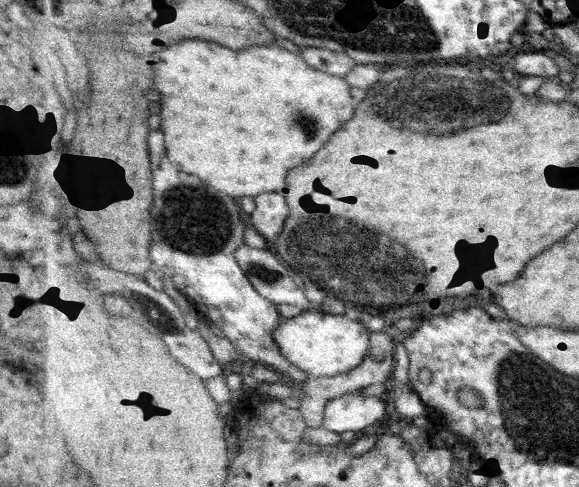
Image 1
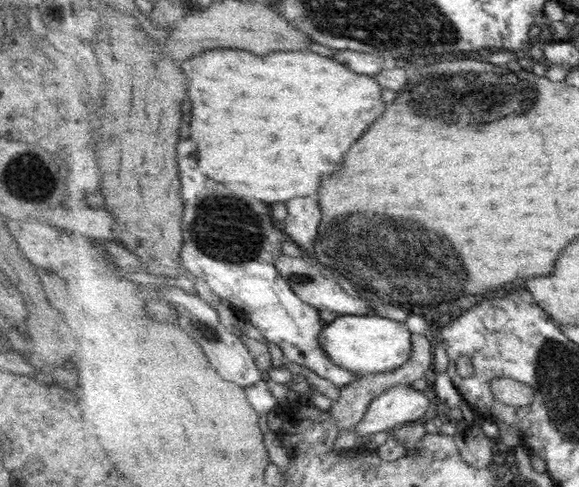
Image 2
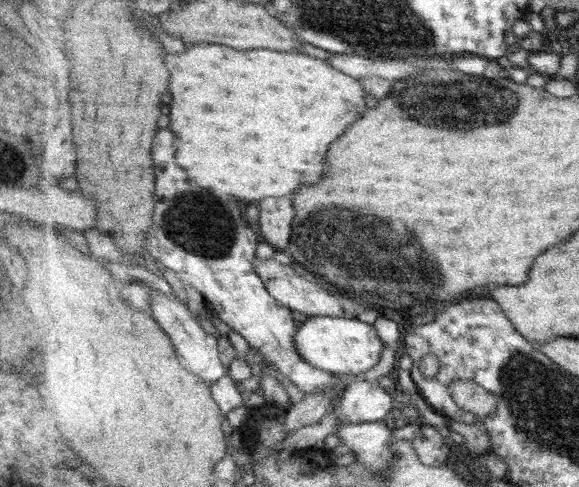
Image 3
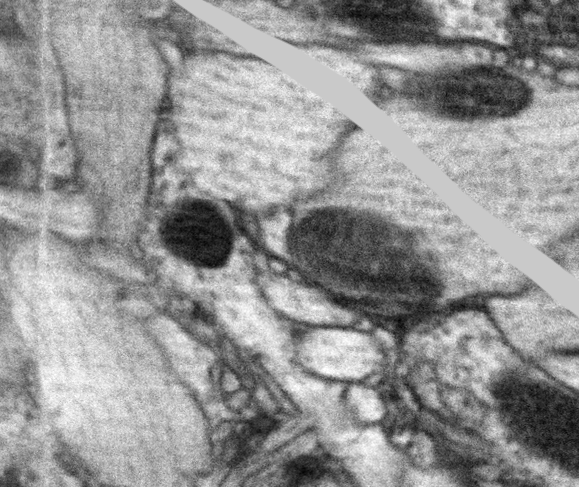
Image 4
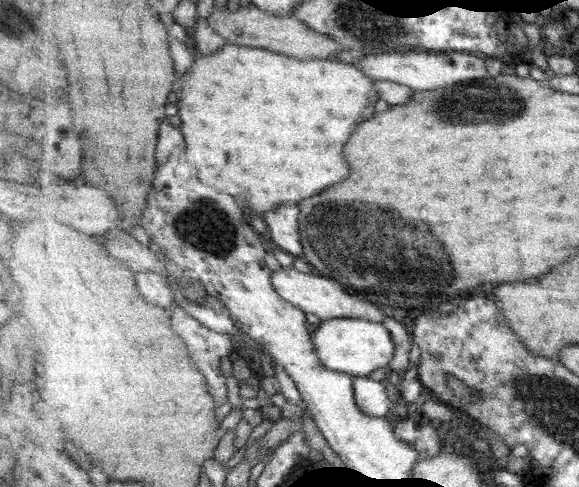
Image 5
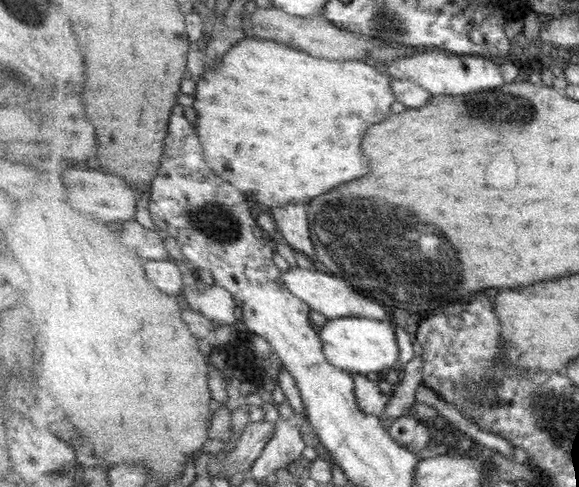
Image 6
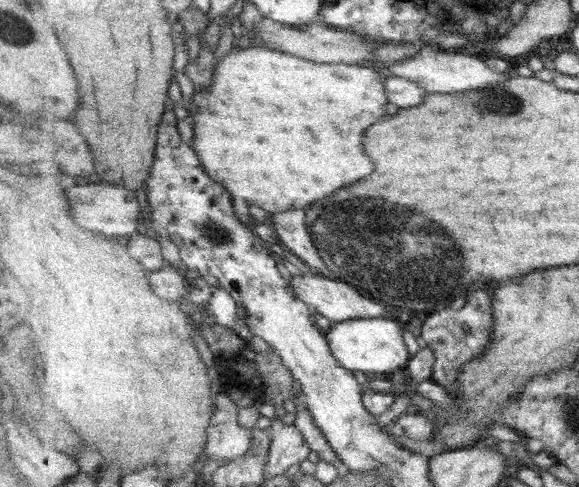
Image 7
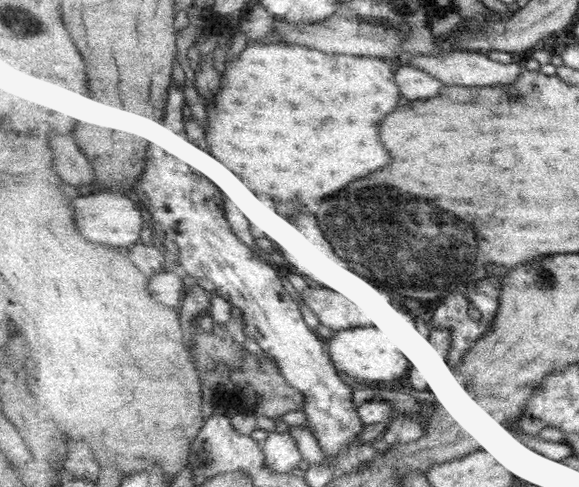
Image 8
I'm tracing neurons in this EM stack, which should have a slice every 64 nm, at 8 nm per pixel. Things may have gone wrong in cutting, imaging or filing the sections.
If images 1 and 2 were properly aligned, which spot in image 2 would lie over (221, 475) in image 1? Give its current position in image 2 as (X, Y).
(263, 480)

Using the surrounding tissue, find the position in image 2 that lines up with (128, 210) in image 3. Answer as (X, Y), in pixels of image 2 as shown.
(157, 220)

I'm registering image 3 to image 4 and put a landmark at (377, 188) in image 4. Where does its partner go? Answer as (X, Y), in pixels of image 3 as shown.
(382, 182)

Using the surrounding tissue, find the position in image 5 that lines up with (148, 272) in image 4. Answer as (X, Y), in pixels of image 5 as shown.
(156, 261)

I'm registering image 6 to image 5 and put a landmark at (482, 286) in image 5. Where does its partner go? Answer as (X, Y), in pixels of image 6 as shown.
(484, 291)

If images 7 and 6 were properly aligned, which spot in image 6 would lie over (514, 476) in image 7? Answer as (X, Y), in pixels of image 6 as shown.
(506, 483)

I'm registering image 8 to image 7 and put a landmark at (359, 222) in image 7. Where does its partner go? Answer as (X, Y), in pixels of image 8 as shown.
(366, 212)

